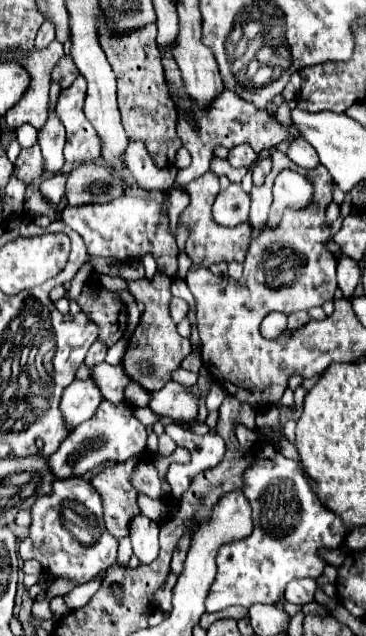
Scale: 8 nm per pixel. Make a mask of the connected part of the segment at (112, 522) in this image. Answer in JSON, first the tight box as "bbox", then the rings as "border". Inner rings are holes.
{"bbox":[90,455,148,539],"border":[[[138,455],[128,459],[126,463],[118,463],[118,471],[124,477],[114,477],[114,465],[104,467],[96,477],[92,477],[90,485],[100,493],[104,505],[104,523],[106,529],[118,539],[120,535],[128,535],[128,523],[132,517],[140,513],[136,497],[138,491],[130,483],[130,475],[134,467],[142,461],[148,461],[148,455]]]}

